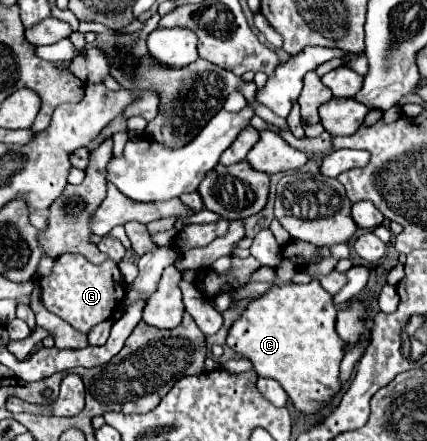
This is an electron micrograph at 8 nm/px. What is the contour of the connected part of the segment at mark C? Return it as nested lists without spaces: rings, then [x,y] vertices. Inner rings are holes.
[[[318,280],[310,284],[272,286],[262,298],[252,300],[228,332],[226,344],[248,358],[262,378],[274,378],[302,414],[318,414],[342,390],[340,362],[346,342],[336,334],[332,294]]]

